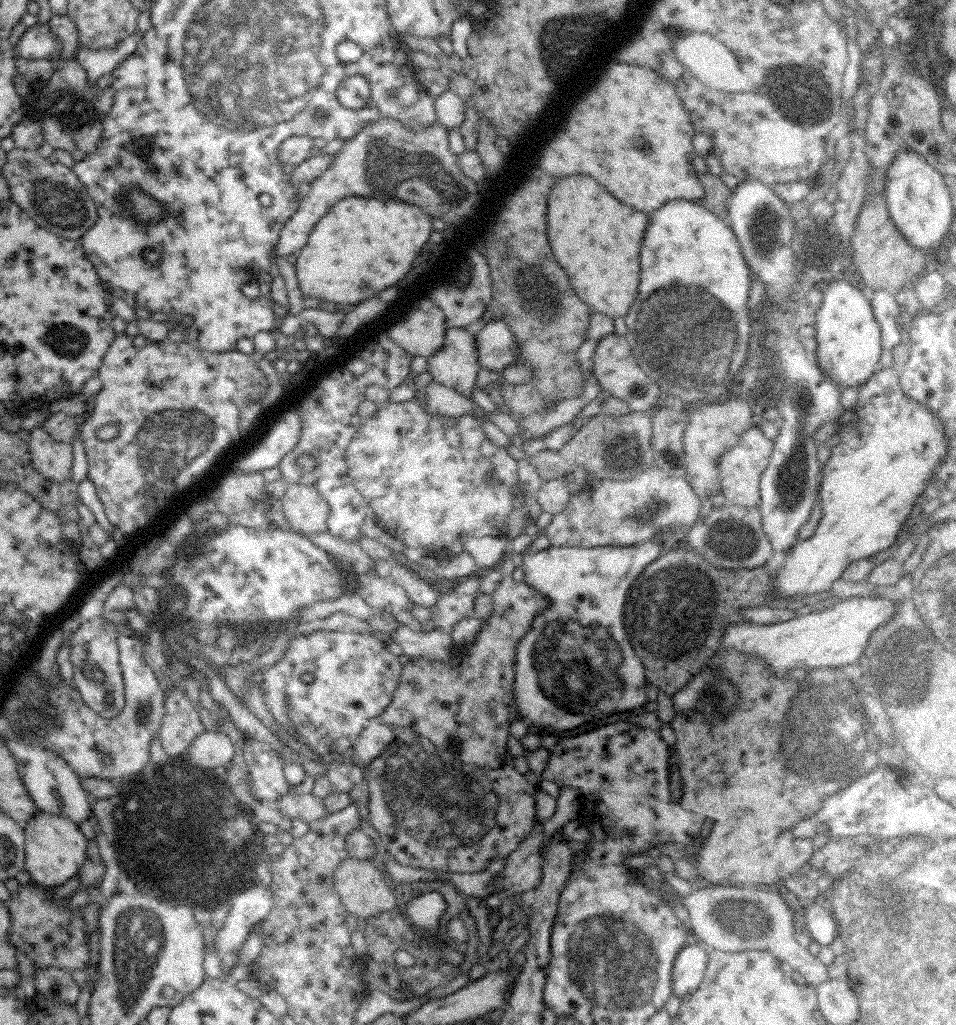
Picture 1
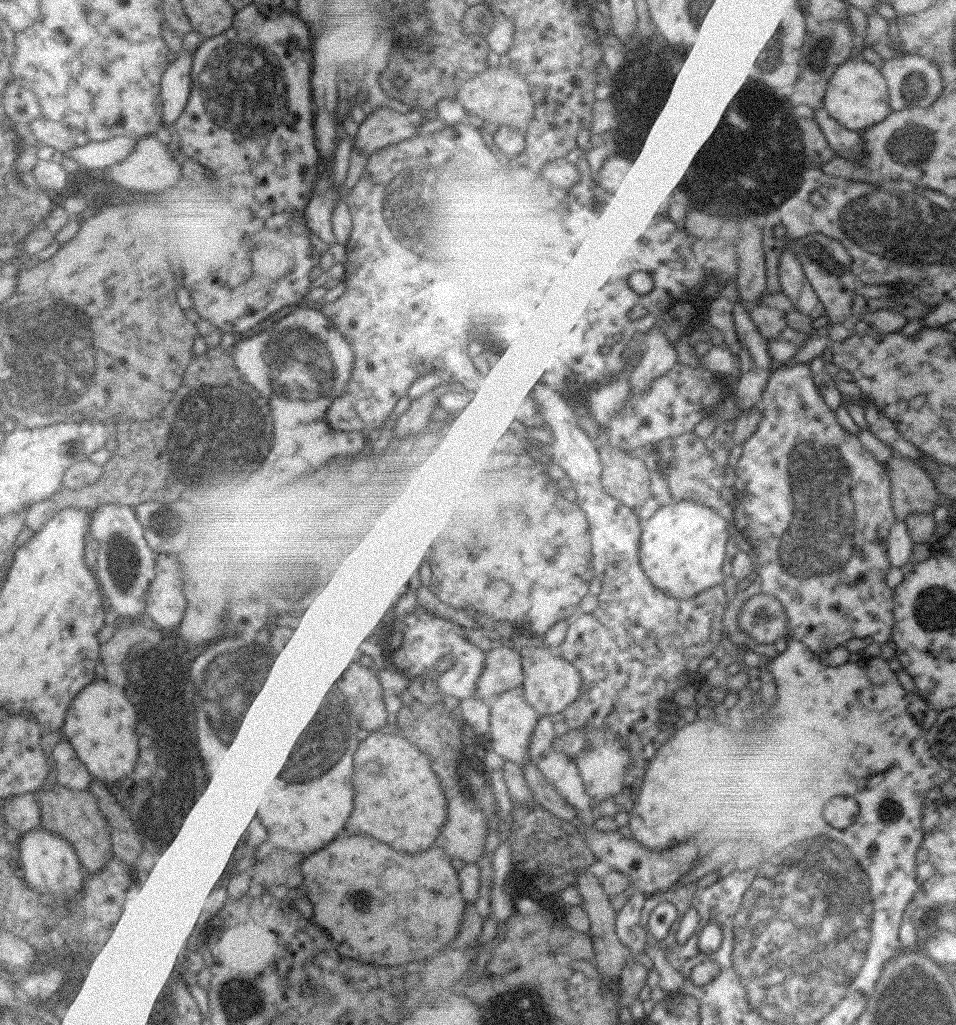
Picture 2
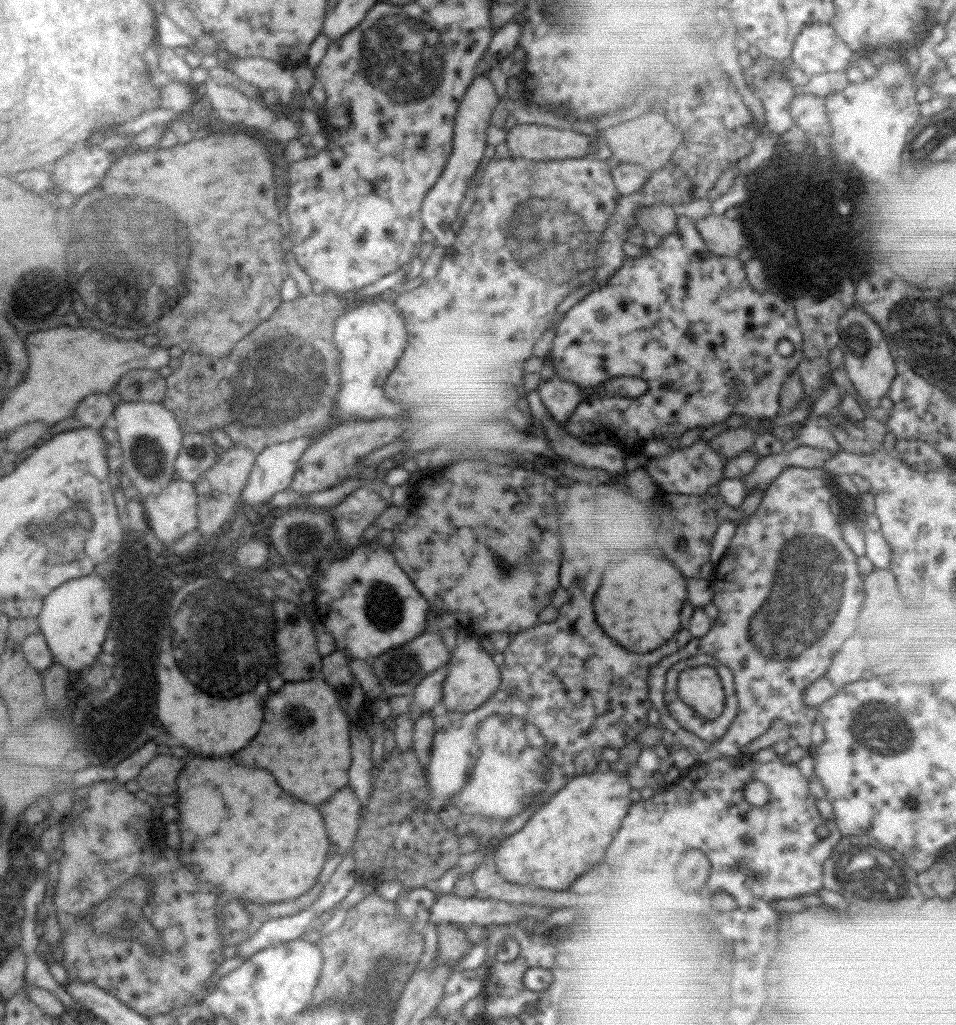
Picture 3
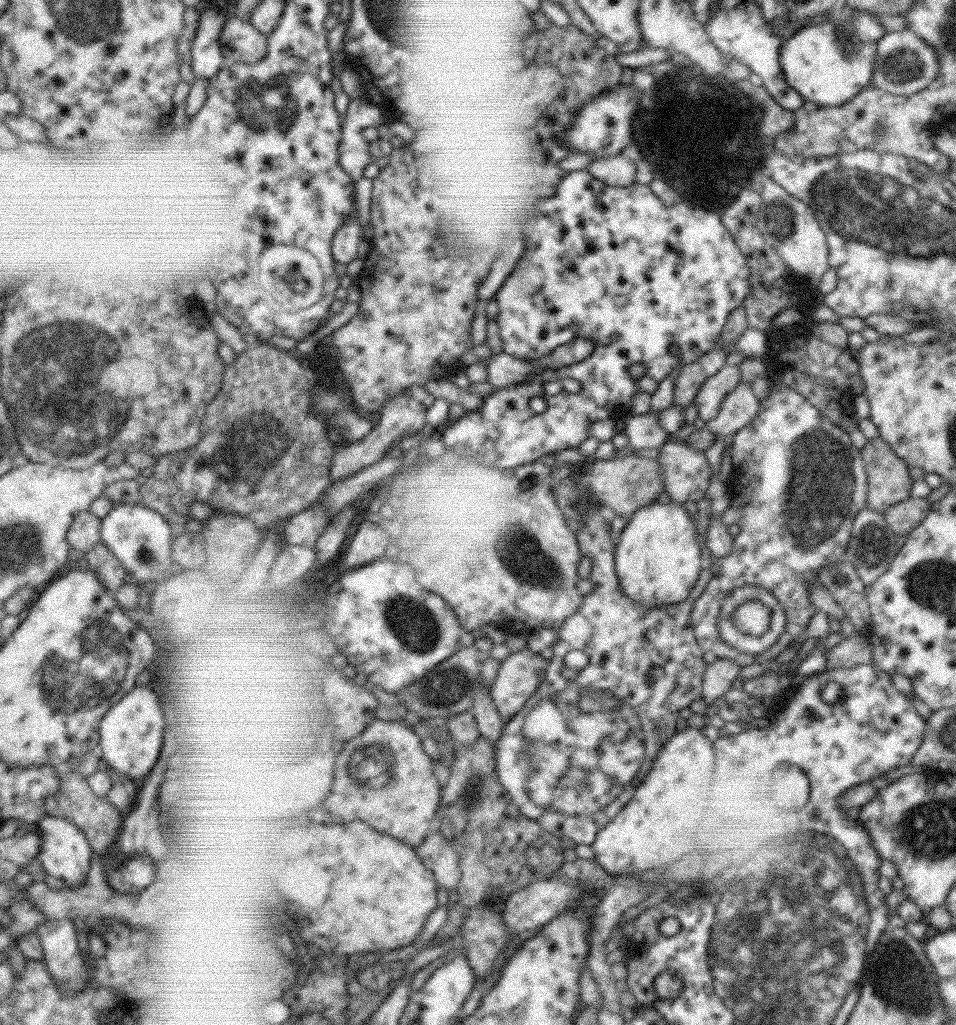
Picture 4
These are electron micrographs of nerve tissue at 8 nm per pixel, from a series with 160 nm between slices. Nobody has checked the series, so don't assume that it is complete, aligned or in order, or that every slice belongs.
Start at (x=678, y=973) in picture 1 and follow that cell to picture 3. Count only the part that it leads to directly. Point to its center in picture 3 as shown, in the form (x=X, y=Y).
(x=354, y=7)

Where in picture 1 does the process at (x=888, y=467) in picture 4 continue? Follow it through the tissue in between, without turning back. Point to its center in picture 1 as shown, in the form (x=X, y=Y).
(x=52, y=458)

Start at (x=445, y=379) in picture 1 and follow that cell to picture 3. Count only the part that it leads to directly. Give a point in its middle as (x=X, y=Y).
(x=400, y=671)

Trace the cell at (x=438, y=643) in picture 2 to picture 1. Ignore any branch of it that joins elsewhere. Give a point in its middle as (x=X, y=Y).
(x=496, y=347)

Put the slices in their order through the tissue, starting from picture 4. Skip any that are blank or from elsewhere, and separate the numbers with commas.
4, 3, 2, 1

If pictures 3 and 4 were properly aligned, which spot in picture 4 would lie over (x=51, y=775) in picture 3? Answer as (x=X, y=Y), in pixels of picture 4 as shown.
(x=154, y=895)

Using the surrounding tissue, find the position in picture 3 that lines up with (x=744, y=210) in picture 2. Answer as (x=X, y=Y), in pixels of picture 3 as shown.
(x=809, y=289)

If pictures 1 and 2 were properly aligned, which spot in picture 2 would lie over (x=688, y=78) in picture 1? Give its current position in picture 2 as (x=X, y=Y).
(x=333, y=972)

